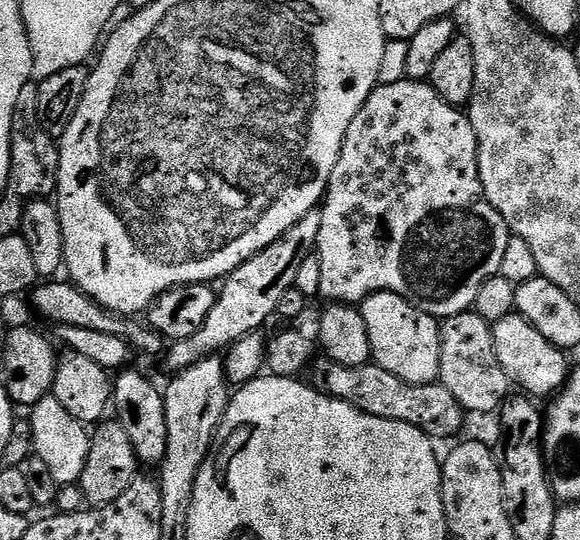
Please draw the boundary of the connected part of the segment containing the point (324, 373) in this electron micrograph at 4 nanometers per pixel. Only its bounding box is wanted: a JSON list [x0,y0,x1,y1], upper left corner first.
[311,357,466,441]

